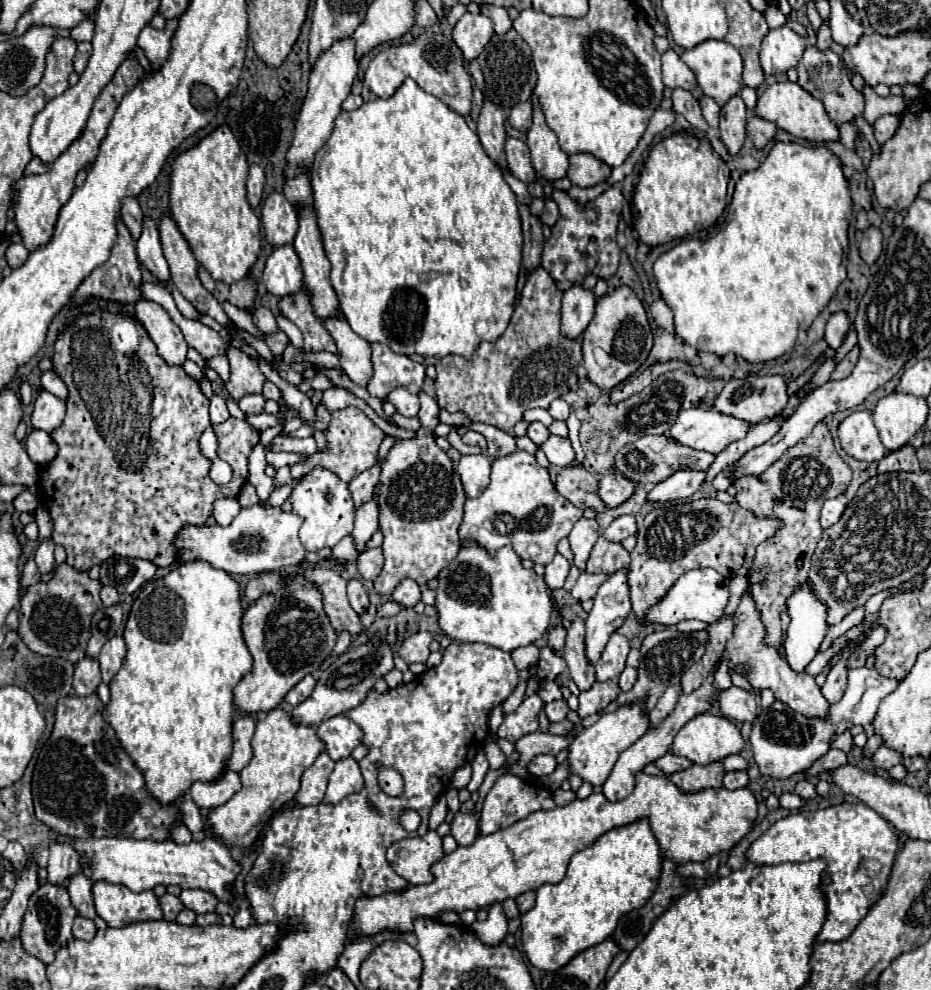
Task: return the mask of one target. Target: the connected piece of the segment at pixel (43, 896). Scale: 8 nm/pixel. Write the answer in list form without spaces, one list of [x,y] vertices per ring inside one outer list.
[[[44,883],[42,887],[38,887],[28,901],[28,909],[20,929],[20,941],[24,951],[40,959],[42,963],[50,965],[56,957],[56,951],[62,949],[72,939],[74,917],[76,917],[76,909],[72,907],[66,889],[60,891],[60,887],[52,887],[52,883]]]

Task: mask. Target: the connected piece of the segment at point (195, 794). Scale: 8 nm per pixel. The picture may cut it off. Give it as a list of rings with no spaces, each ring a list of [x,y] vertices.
[[[224,771],[216,781],[212,783],[200,783],[196,781],[190,787],[190,797],[198,807],[214,809],[218,805],[224,805],[238,789],[240,789],[240,775],[234,771]]]

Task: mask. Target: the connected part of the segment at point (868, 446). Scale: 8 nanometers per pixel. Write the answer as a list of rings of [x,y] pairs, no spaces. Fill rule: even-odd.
[[[856,411],[848,415],[838,427],[838,439],[842,449],[858,461],[880,461],[888,453],[874,427],[872,411]]]

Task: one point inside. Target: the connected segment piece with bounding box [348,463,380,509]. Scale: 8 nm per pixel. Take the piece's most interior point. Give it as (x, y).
(362, 488)

